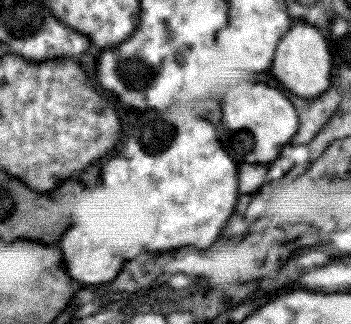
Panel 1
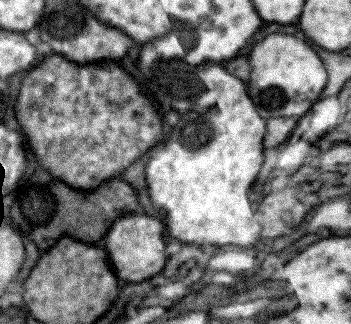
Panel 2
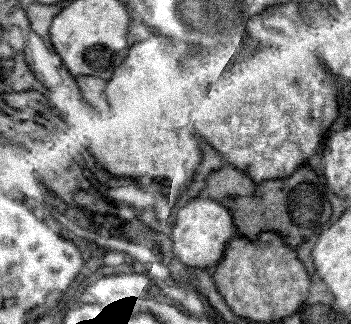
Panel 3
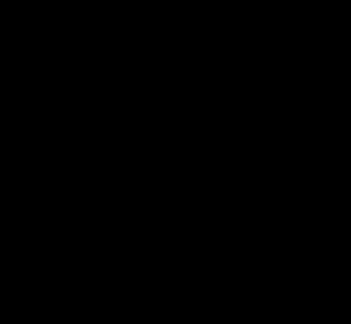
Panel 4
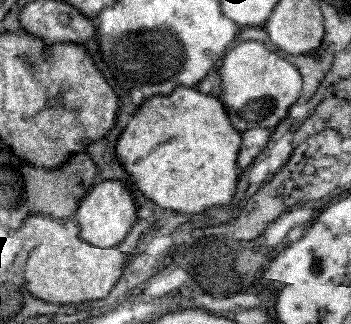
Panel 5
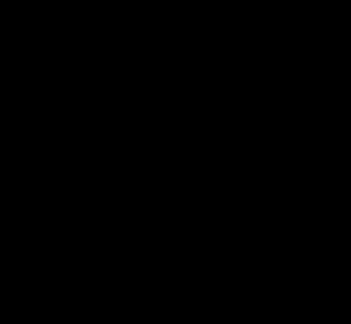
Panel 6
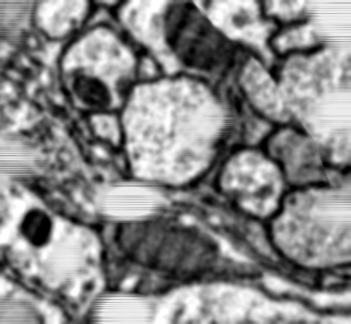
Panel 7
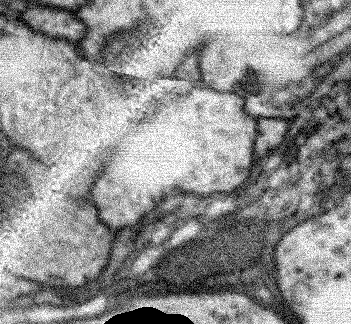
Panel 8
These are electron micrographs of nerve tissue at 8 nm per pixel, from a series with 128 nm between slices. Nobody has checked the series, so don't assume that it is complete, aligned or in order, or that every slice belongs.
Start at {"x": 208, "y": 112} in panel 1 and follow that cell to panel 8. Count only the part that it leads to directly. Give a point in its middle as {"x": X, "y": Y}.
{"x": 188, "y": 71}

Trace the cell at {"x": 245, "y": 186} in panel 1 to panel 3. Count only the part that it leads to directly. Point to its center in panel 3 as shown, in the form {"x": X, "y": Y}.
{"x": 92, "y": 89}

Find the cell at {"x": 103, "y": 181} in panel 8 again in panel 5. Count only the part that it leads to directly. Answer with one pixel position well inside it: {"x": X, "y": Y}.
{"x": 106, "y": 215}

